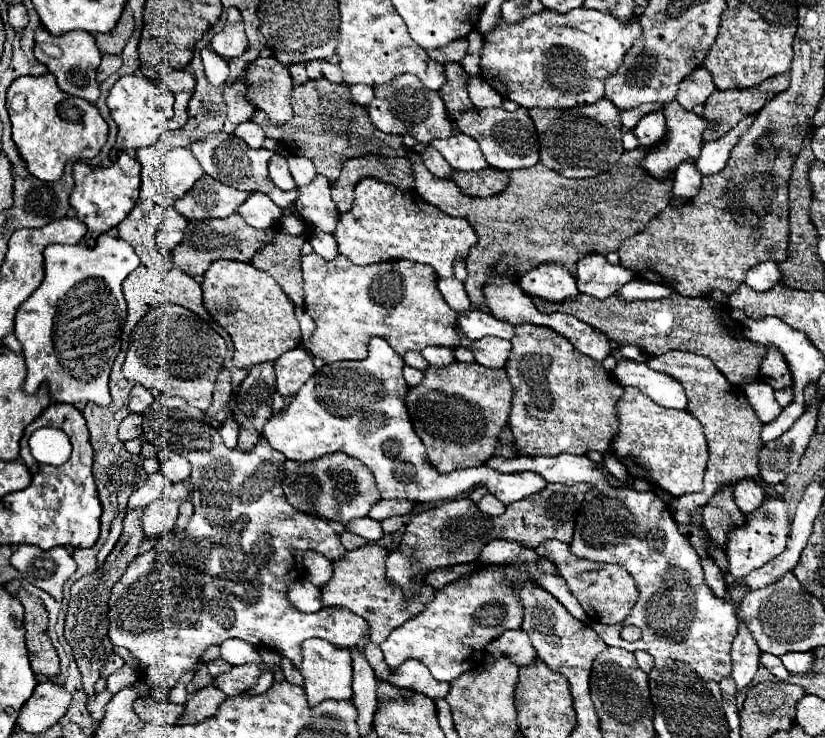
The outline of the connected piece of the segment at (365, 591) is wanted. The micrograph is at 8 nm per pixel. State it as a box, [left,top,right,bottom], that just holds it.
[322,544,436,644]

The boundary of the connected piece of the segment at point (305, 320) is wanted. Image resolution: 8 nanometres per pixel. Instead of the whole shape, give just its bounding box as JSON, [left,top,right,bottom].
[296,308,314,338]

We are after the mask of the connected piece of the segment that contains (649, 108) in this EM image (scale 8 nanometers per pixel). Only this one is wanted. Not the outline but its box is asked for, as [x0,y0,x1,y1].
[622,104,662,130]

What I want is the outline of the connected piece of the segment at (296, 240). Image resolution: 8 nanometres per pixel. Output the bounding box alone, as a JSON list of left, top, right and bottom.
[252,226,308,306]

